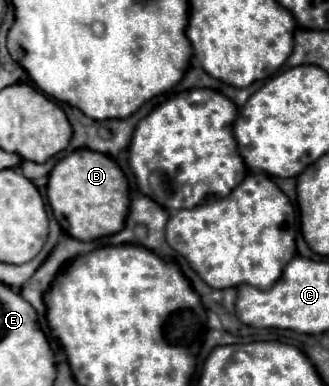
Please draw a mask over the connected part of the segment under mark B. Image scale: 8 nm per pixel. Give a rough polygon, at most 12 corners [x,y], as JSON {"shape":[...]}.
{"shape":[[76,150],[46,196],[72,238],[116,234],[128,182],[100,152]]}

